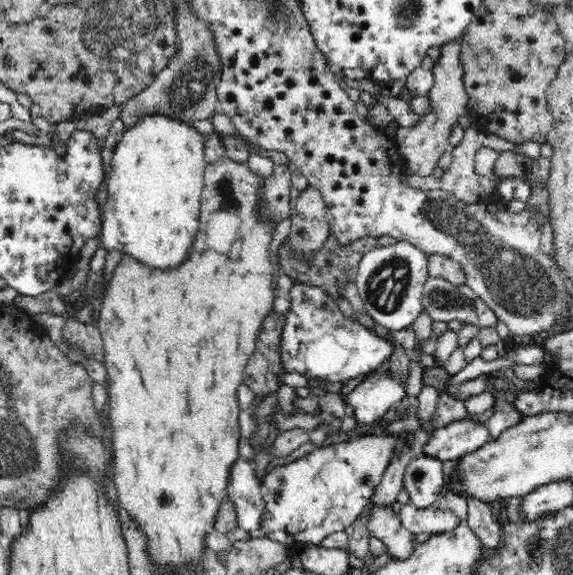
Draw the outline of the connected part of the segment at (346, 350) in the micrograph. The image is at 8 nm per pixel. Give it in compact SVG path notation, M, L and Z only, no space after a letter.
M295 282L289 295L290 309L285 314L278 342L282 367L286 373L298 372L308 381L345 382L376 371L396 350L388 339L377 336L355 318L345 317L336 299L323 288Z

